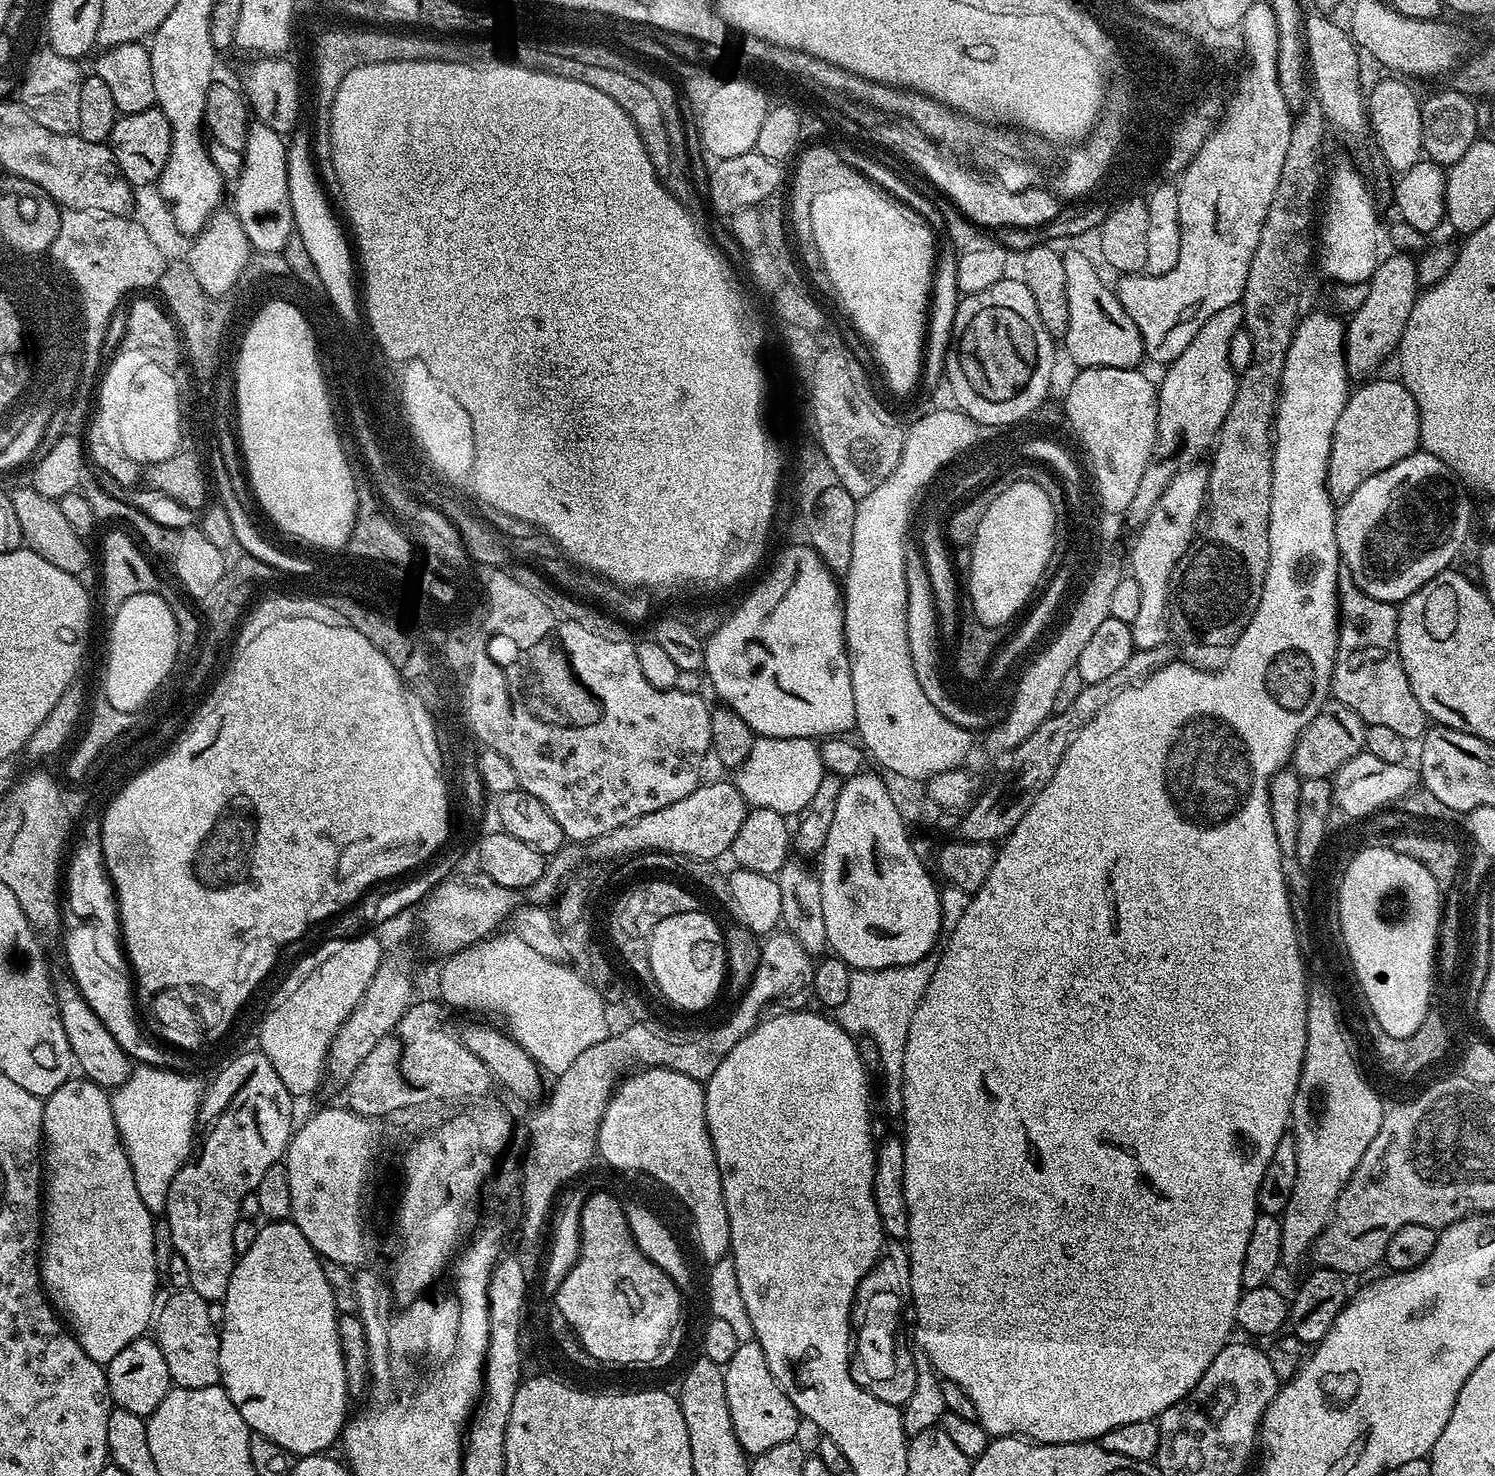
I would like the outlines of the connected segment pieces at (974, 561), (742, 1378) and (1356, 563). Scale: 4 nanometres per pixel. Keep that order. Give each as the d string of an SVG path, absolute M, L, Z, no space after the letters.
M1014 481L1012 485L1006 487L1006 490L1002 494L998 494L994 498L994 502L990 504L990 508L986 514L982 517L982 522L978 525L976 536L973 538L972 544L972 558L969 562L969 568L966 575L966 581L968 581L968 596L972 599L972 608L974 611L975 619L987 624L989 628L996 630L999 629L999 624L1008 624L1020 611L1024 608L1024 603L1032 596L1032 591L1041 587L1042 581L1045 579L1048 571L1048 565L1051 562L1052 550L1056 544L1057 535L1055 528L1055 510L1057 505L1052 502L1052 496L1047 492L1048 488L1045 485L1036 485L1032 481Z
M755 1338L746 1341L734 1350L734 1358L723 1365L726 1382L726 1406L730 1406L730 1422L734 1426L734 1434L749 1456L757 1456L770 1446L782 1446L782 1442L797 1439L796 1431L802 1424L800 1411L790 1402L790 1398L778 1386L774 1374L770 1374L770 1366L766 1362L766 1354Z
M1417 450L1414 454L1402 458L1402 462L1394 462L1394 466L1390 466L1390 470L1382 470L1382 474L1374 474L1374 478L1366 478L1366 482L1362 482L1362 486L1358 486L1358 490L1354 490L1354 494L1350 494L1348 501L1339 505L1336 513L1336 541L1340 559L1343 567L1352 576L1352 581L1370 598L1381 600L1387 604L1399 605L1406 598L1410 598L1410 594L1414 594L1414 590L1426 586L1426 582L1430 582L1430 578L1449 571L1453 567L1452 559L1463 550L1464 543L1468 540L1468 527L1472 524L1472 504L1463 490L1465 491L1461 481L1456 473L1446 466L1446 462L1434 458L1434 454L1423 450Z

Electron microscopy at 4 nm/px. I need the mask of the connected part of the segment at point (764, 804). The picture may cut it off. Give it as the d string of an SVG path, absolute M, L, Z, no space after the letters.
M756 738L750 754L734 772L734 783L752 808L778 810L785 818L795 817L814 798L826 769L817 741L812 738Z

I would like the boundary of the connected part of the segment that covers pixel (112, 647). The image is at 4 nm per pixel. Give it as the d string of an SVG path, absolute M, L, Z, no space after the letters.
M147 592L146 594L134 594L134 598L126 598L122 606L111 617L112 629L108 632L108 665L104 668L105 680L102 687L109 691L112 704L118 708L133 708L139 704L144 696L155 688L157 680L164 676L177 660L179 650L178 630L175 626L174 614L171 607L160 596L159 592Z

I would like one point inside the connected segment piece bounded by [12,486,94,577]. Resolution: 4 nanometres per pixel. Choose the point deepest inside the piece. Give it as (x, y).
(46, 532)

